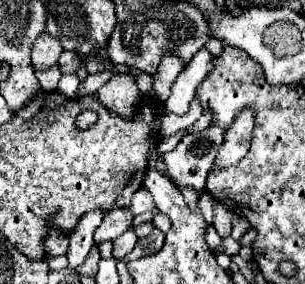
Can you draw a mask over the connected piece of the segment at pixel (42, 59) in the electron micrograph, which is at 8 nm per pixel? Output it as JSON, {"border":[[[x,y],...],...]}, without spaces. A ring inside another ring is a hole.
{"border":[[[44,34],[42,38],[36,40],[36,44],[32,48],[32,60],[34,60],[35,68],[40,72],[50,70],[52,66],[58,63],[62,52],[64,50],[60,46],[60,40],[52,38],[50,34]]]}

